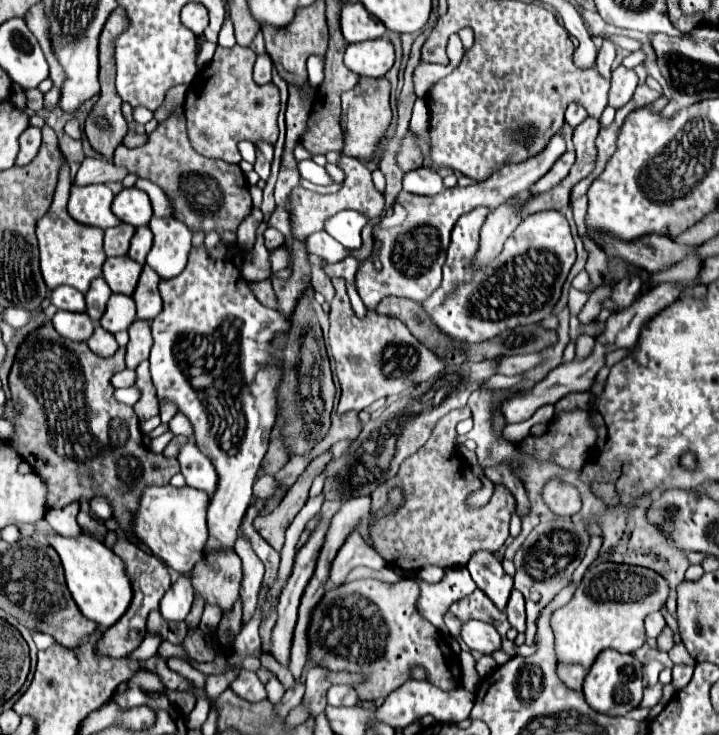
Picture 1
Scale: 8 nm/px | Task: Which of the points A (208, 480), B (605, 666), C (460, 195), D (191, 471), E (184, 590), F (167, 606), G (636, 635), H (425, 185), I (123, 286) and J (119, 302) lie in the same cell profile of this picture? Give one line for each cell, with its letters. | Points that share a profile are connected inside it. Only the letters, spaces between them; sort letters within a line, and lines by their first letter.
A D
B
C
E F
G
H
I
J

